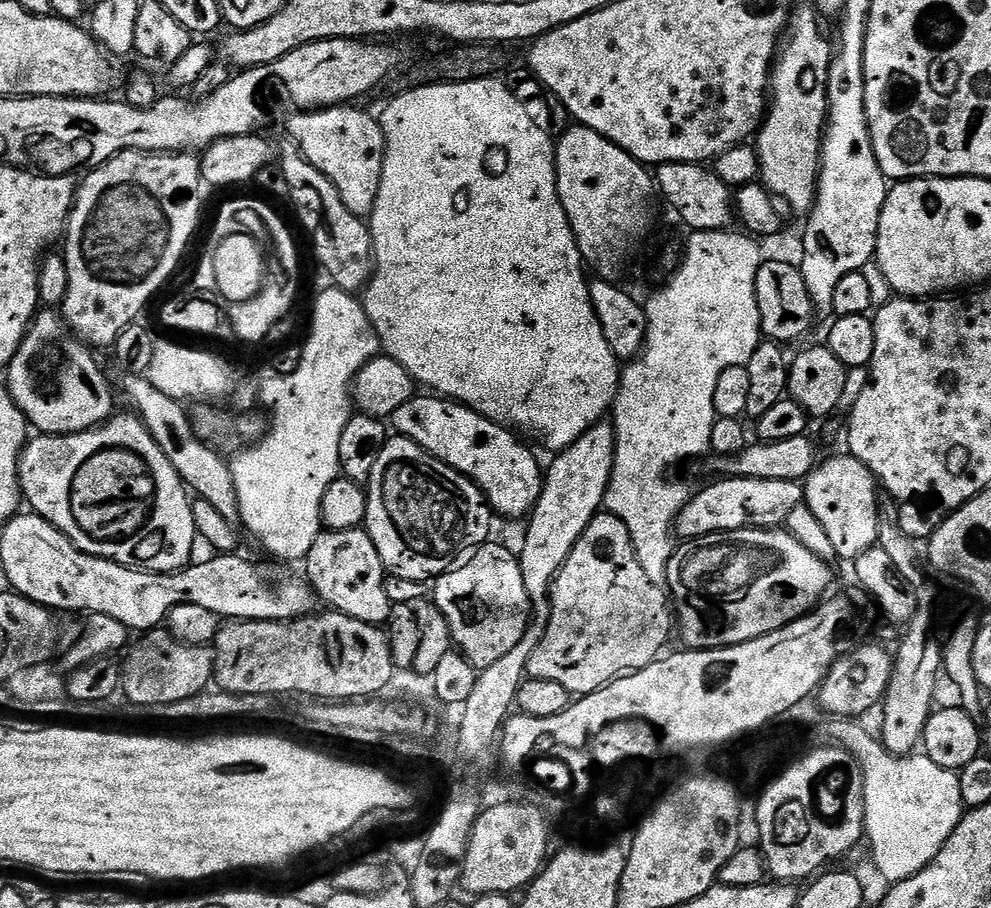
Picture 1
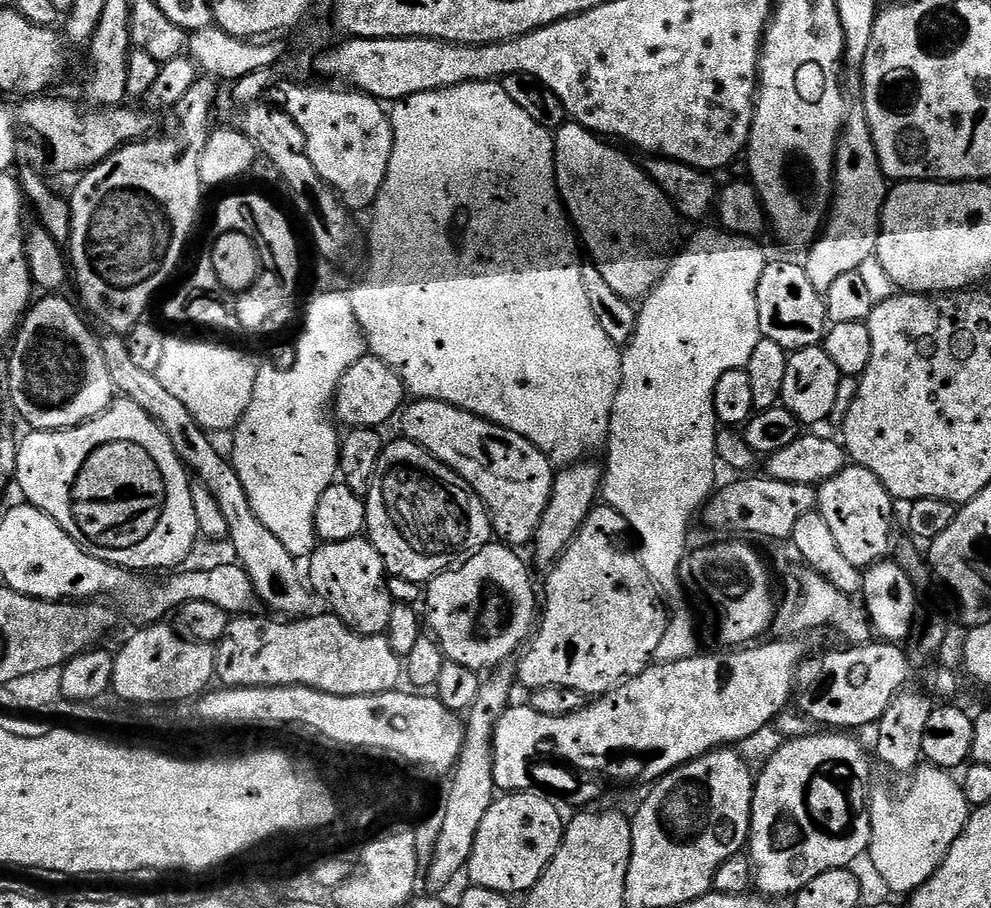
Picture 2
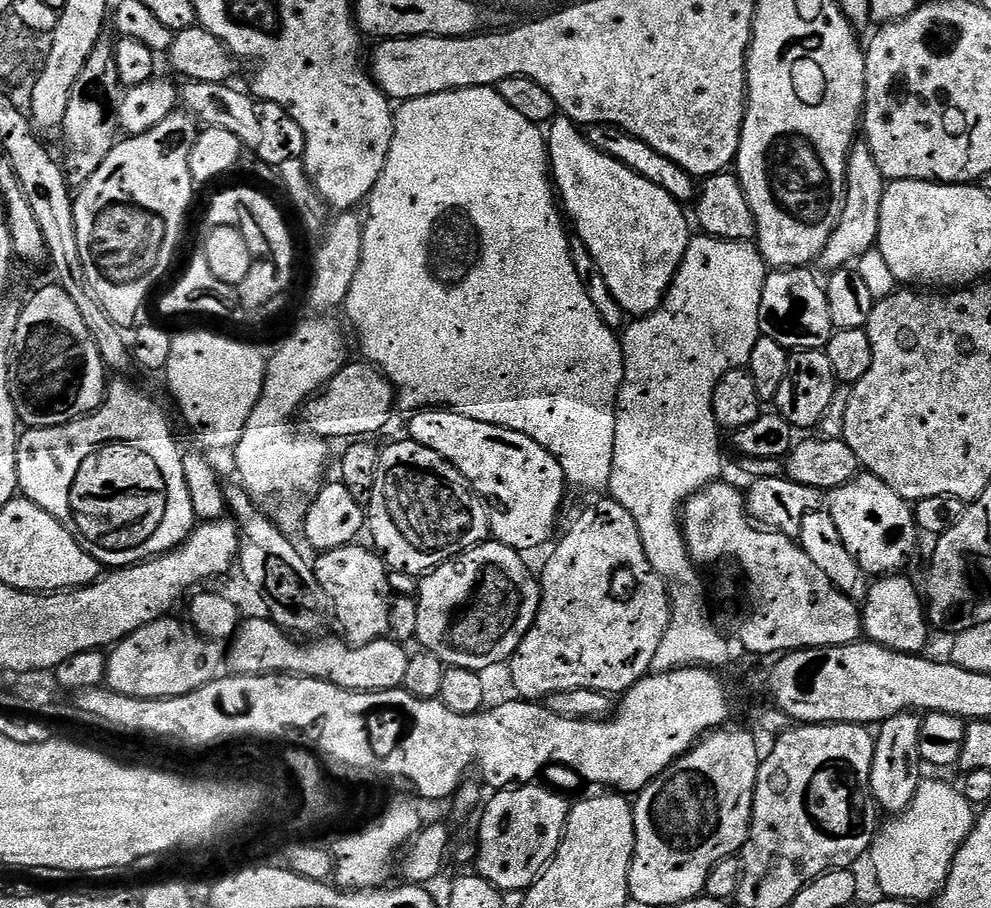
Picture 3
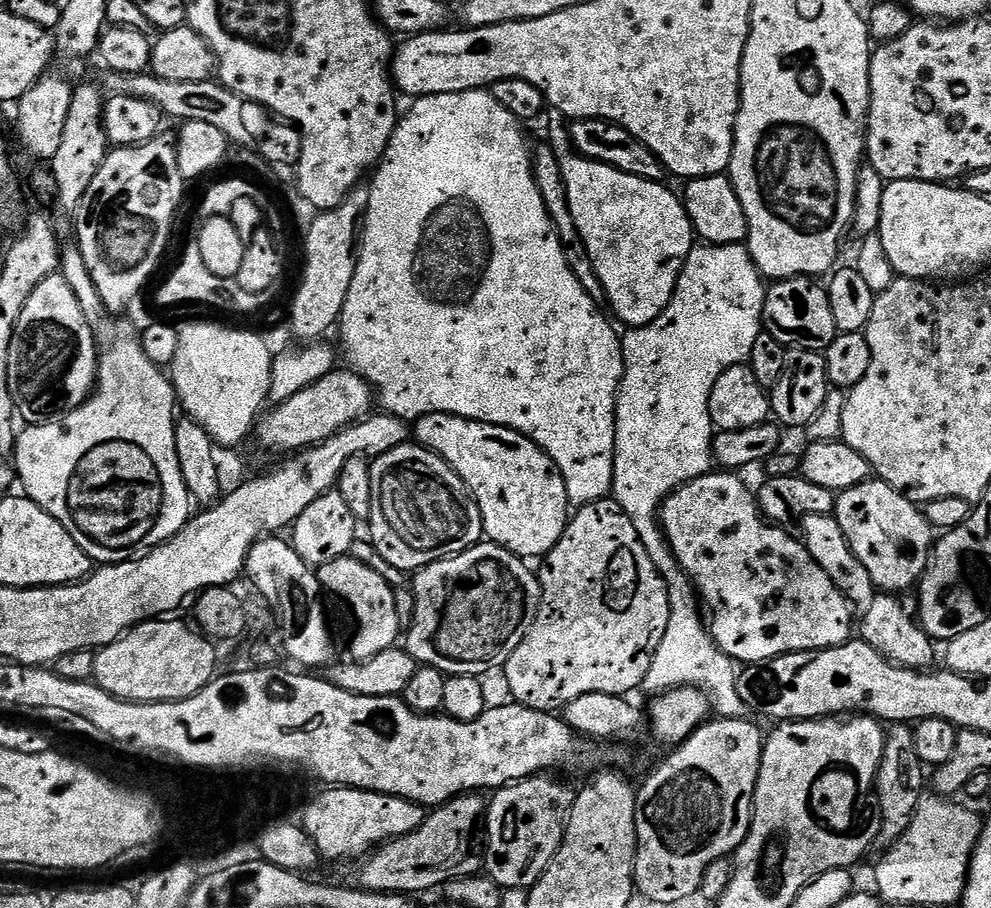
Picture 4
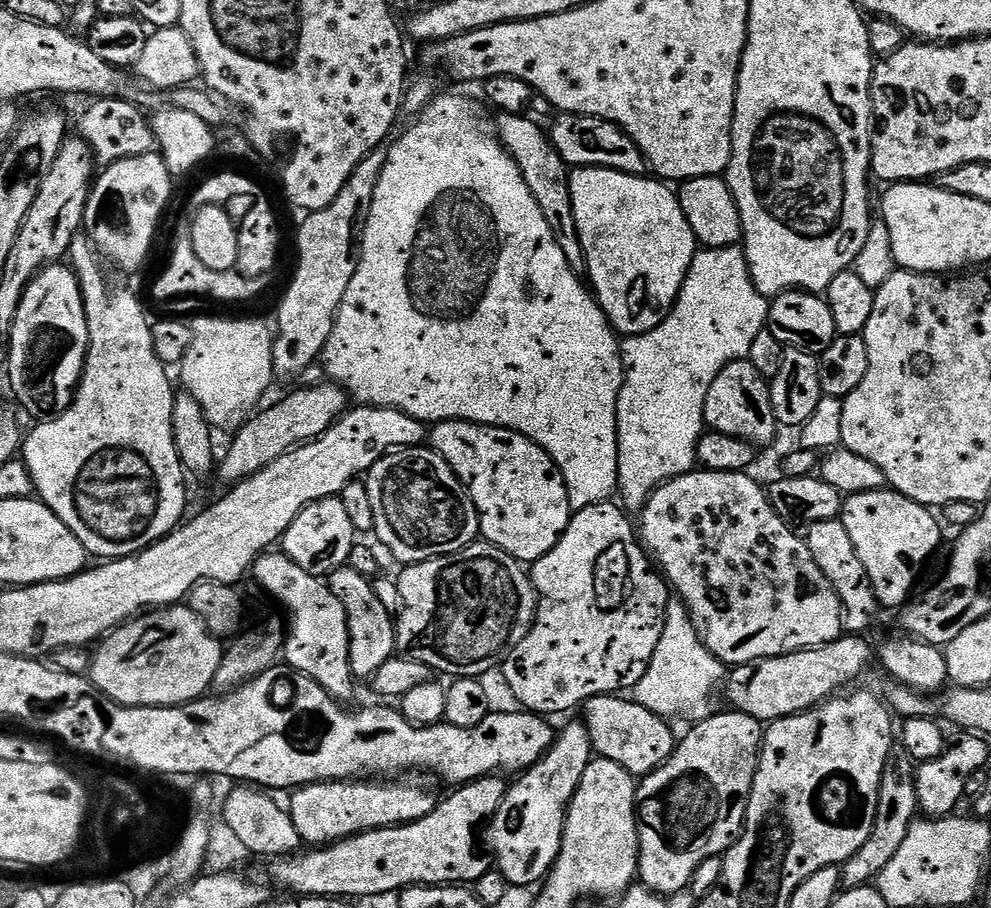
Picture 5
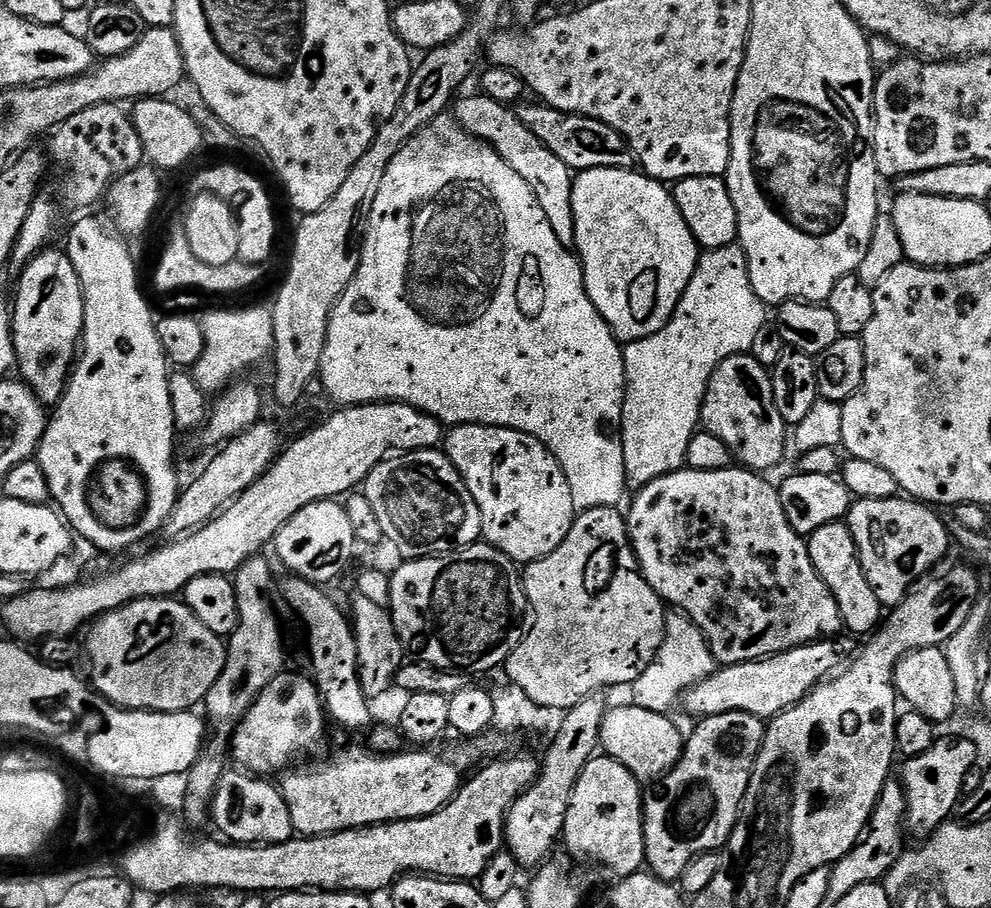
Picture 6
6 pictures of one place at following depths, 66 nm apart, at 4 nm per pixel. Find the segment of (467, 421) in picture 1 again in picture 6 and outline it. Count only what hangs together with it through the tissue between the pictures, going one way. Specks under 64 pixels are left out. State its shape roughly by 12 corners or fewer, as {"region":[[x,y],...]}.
{"region":[[457,424],[442,451],[483,539],[527,566],[578,515],[538,438]]}

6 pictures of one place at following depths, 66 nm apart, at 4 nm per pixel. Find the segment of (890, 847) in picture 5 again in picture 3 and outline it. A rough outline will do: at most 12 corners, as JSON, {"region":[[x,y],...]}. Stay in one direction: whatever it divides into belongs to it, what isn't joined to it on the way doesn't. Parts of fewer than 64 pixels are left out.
{"region":[[922,718],[878,726],[871,792],[900,815],[922,782]]}

